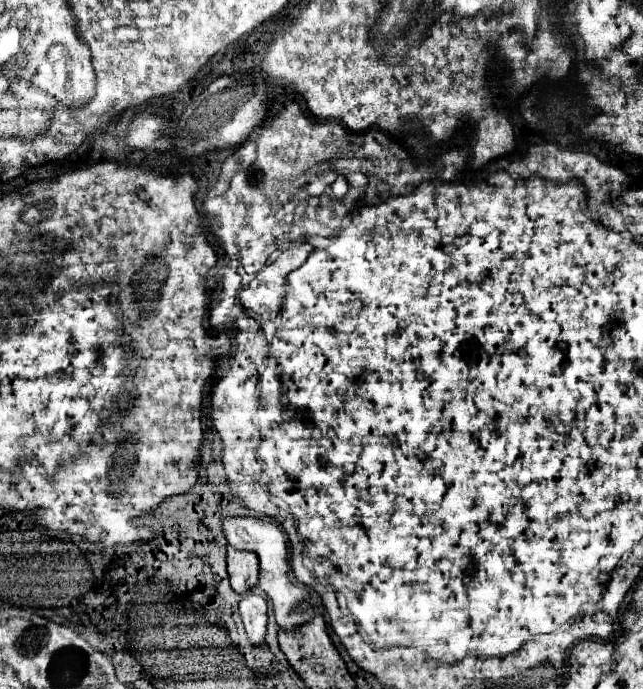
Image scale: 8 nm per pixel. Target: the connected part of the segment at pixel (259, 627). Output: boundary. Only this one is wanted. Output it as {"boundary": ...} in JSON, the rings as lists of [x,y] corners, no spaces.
{"boundary":[[[247,593],[239,603],[239,611],[249,641],[253,645],[263,645],[267,629],[267,601],[257,593]]]}

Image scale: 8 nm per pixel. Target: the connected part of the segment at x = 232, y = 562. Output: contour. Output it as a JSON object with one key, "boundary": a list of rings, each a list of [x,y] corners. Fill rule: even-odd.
{"boundary":[[[227,545],[227,567],[231,577],[231,587],[237,593],[245,593],[257,585],[259,563],[255,553],[239,551],[233,545]]]}

